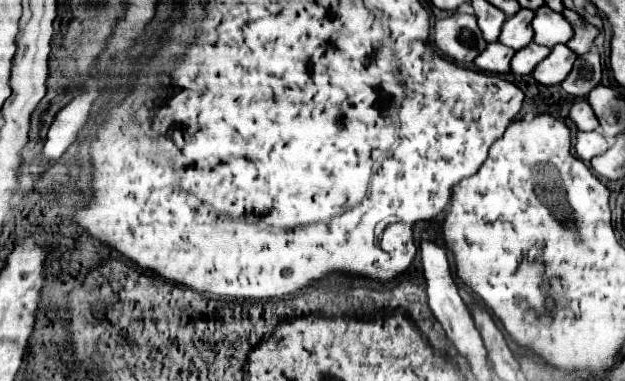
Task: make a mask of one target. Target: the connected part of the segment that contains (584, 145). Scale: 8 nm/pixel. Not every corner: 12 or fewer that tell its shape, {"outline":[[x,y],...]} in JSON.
{"outline":[[577,133],[575,153],[591,161],[609,149],[601,133]]}

